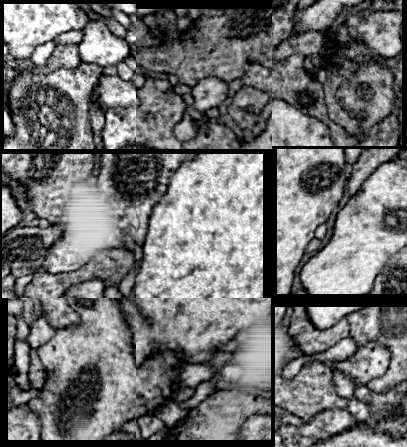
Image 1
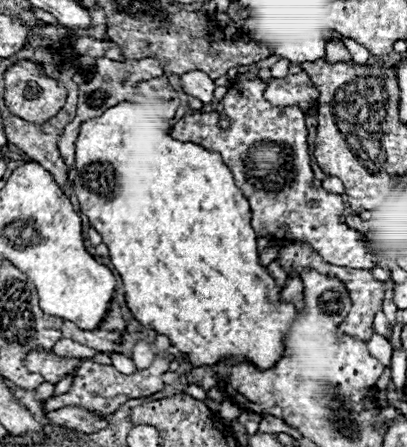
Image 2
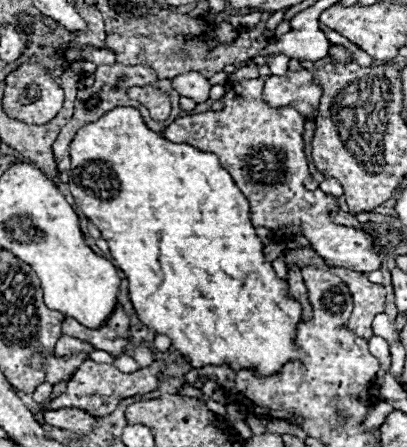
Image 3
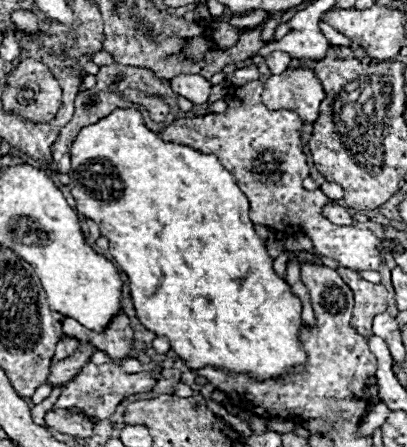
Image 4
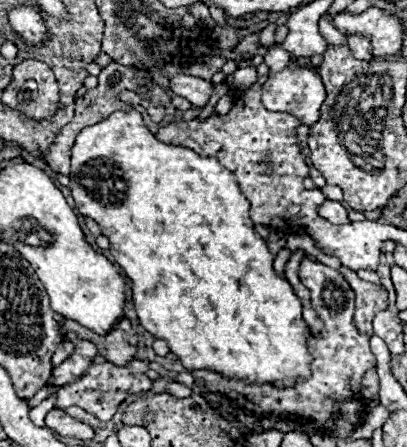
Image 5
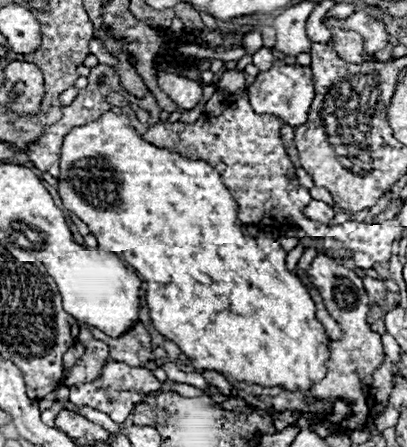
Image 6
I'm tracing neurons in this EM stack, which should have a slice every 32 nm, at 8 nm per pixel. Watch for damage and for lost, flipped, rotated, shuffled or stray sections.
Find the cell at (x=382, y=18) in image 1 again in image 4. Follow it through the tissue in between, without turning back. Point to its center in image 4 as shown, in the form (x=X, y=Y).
(x=10, y=49)

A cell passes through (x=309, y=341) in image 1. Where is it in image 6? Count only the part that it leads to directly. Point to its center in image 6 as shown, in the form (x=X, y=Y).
(x=135, y=349)

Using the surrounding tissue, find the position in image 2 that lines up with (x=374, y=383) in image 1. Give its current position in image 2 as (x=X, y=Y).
(x=36, y=378)

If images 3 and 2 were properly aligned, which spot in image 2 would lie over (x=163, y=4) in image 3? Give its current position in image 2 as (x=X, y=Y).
(x=168, y=1)

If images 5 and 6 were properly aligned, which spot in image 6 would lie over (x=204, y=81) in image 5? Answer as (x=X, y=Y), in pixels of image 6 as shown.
(x=192, y=81)

